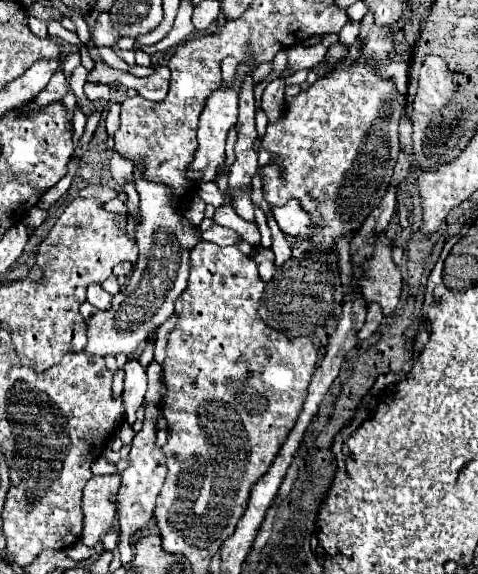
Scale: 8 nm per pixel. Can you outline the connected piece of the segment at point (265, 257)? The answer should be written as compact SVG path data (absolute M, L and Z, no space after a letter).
M256 248L252 254L252 260L258 264L260 278L264 282L270 282L274 276L274 252L270 248Z

